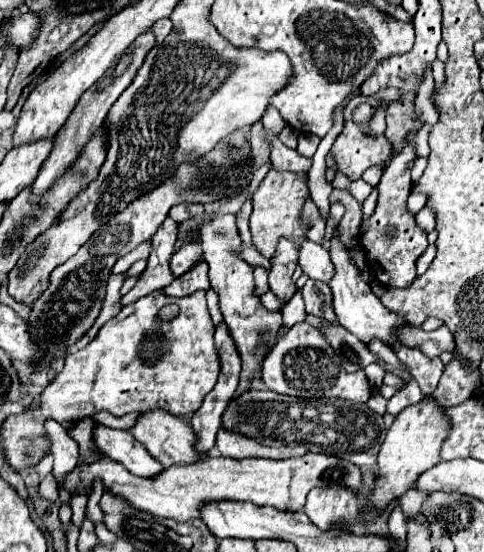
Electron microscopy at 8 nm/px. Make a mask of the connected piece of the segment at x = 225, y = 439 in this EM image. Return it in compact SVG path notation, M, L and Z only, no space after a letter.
M220 428L218 430L218 438L216 438L216 446L220 450L220 454L224 458L234 458L234 460L242 460L242 458L272 458L272 460L284 460L290 456L304 456L308 450L302 446L282 446L282 448L268 448L262 446L260 442L238 434L238 432L230 432Z

